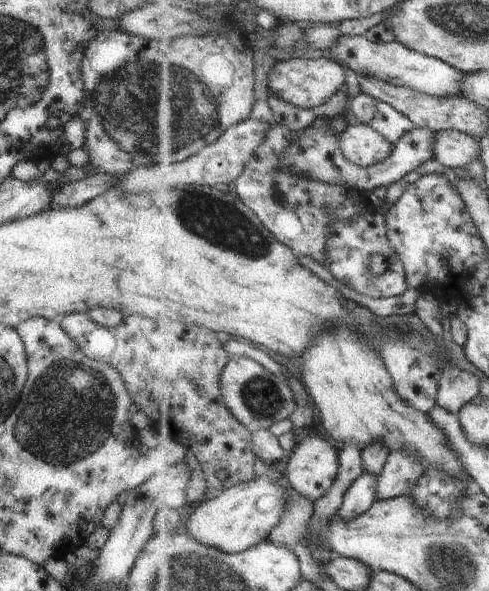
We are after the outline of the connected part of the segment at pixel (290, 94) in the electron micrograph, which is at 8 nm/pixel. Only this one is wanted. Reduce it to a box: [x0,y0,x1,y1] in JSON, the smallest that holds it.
[267,57,346,111]

